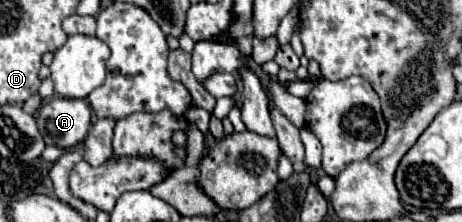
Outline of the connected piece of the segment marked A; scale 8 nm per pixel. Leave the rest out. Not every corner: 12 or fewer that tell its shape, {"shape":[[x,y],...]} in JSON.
{"shape":[[55,97],[37,111],[45,145],[73,149],[87,137],[91,107]]}

